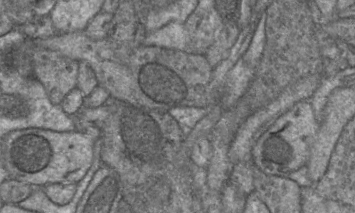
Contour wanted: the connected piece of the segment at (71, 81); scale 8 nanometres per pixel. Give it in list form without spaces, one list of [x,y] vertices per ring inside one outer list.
[[[38,48],[33,54],[33,78],[40,81],[53,104],[60,105],[66,95],[77,88],[78,62],[58,52]]]

